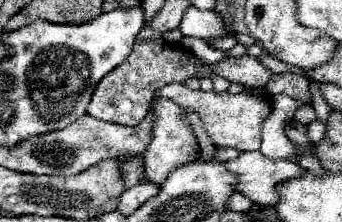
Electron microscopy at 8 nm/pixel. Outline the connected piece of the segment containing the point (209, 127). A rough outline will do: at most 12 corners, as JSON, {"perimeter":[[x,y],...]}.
{"perimeter":[[157,90],[195,112],[213,146],[259,150],[267,96]]}

